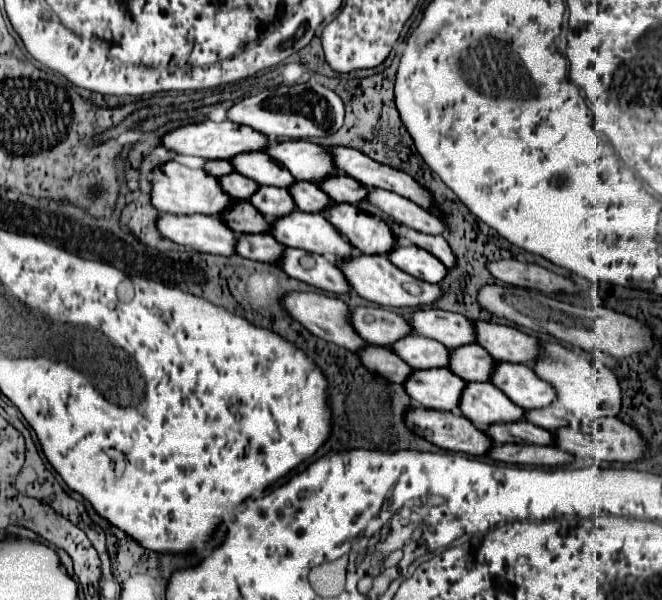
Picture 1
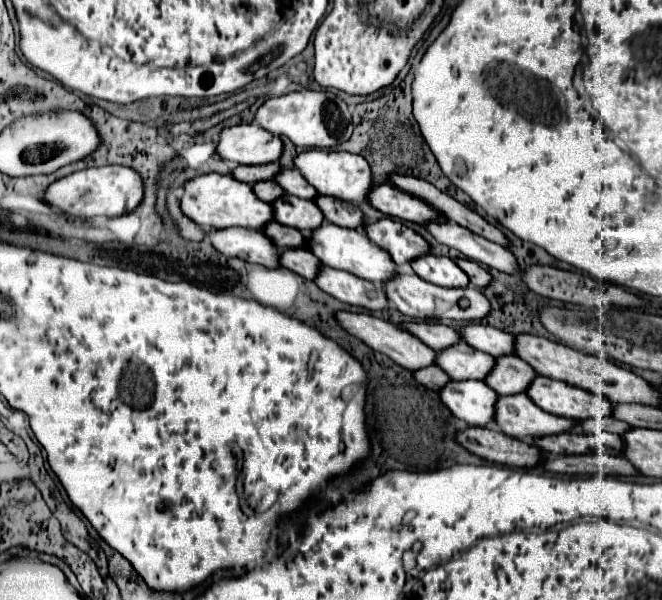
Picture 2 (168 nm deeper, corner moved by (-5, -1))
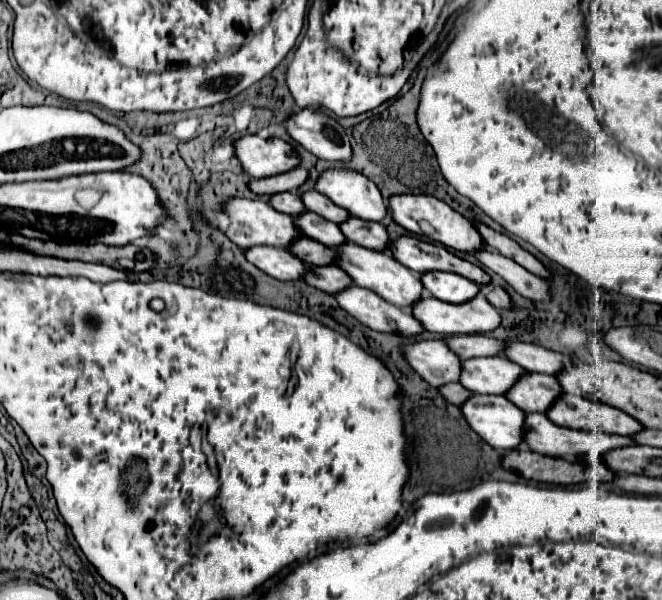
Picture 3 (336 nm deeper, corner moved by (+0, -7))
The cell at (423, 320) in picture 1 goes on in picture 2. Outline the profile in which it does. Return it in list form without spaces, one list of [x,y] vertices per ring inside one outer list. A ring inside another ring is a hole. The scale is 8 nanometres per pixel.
[[[470,323],[470,325],[462,325],[456,329],[460,333],[460,339],[464,343],[468,343],[474,349],[480,349],[492,357],[500,357],[500,355],[510,355],[514,353],[512,343],[514,343],[514,335],[504,333],[500,329],[494,329],[490,325],[480,325],[480,323]]]

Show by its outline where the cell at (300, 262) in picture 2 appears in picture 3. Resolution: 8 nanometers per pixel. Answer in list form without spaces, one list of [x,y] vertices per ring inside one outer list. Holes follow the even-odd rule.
[[[311,267],[309,275],[305,277],[305,283],[329,291],[331,295],[337,295],[353,285],[353,279],[341,269],[341,267]]]

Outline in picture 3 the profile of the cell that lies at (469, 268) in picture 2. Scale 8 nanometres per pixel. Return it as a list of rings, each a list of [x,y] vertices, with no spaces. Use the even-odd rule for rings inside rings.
[[[485,285],[481,287],[481,293],[489,299],[489,303],[493,303],[493,307],[497,309],[511,309],[513,307],[513,301],[509,297],[509,293],[503,289],[503,287],[497,287],[497,285]]]

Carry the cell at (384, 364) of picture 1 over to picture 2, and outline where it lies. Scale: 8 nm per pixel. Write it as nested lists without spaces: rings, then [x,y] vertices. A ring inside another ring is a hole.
[[[430,365],[430,367],[424,367],[424,369],[418,369],[412,373],[414,375],[414,381],[418,381],[420,385],[432,389],[432,391],[438,391],[442,389],[442,385],[446,385],[446,381],[450,381],[450,377],[438,369],[436,365]]]

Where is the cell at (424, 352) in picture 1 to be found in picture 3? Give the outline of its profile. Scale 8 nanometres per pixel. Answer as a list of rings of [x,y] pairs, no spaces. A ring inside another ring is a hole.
[[[507,357],[467,359],[461,385],[481,395],[505,395],[527,371]]]

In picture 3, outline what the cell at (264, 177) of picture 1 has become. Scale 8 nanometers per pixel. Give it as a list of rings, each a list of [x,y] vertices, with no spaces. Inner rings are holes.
[[[309,191],[309,193],[305,193],[301,199],[303,199],[307,211],[313,211],[313,213],[317,213],[317,215],[321,215],[321,217],[325,217],[325,219],[337,223],[337,225],[345,223],[345,221],[351,217],[349,211],[345,211],[345,209],[339,207],[339,205],[335,205],[329,197],[321,195],[319,191]]]

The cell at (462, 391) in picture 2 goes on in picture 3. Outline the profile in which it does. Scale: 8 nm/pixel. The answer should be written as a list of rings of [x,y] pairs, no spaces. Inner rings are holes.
[[[473,395],[465,407],[465,419],[491,447],[511,451],[523,443],[525,411],[503,395]]]

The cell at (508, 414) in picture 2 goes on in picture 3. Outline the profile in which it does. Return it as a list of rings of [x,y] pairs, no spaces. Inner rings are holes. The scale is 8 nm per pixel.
[[[527,413],[527,433],[525,433],[525,445],[541,455],[547,457],[567,457],[577,459],[577,457],[593,457],[593,459],[603,459],[609,451],[621,449],[635,445],[631,437],[621,437],[621,435],[605,435],[605,433],[593,433],[593,431],[569,431],[567,427],[557,427],[547,419],[547,415],[529,415]]]

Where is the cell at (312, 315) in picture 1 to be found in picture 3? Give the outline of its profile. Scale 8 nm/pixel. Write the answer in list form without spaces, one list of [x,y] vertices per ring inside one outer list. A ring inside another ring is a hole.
[[[445,339],[439,341],[417,341],[403,349],[409,365],[433,387],[457,383],[461,377],[463,361],[455,351],[449,349]]]

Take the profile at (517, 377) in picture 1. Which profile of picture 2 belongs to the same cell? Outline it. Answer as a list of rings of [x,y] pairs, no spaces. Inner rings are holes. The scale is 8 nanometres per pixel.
[[[544,375],[534,377],[528,385],[526,395],[546,413],[568,419],[588,419],[588,417],[610,417],[612,405],[606,397],[594,395],[580,387],[556,381]]]

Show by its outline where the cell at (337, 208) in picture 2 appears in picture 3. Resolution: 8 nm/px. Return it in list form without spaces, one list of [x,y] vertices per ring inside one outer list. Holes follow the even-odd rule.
[[[349,219],[349,223],[339,225],[341,231],[345,231],[345,237],[355,243],[361,245],[365,249],[373,249],[373,251],[387,251],[391,237],[385,229],[385,225],[381,223],[373,223],[373,221],[365,221],[365,219]]]

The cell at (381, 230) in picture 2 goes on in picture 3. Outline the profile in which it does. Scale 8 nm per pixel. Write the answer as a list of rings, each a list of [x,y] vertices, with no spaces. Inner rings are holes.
[[[403,235],[401,239],[395,239],[391,253],[407,269],[413,269],[415,273],[421,273],[421,275],[427,271],[451,271],[451,273],[467,277],[469,281],[477,285],[491,283],[491,277],[479,265],[453,255],[443,245],[435,245],[419,237]]]

